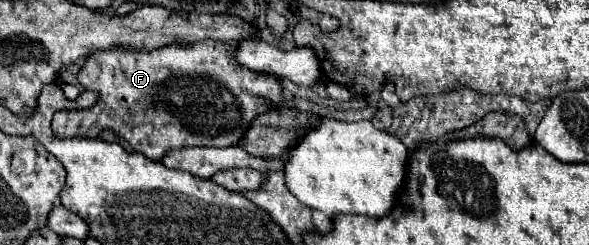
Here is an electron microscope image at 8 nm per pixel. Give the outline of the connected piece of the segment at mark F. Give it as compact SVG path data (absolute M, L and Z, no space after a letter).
M198 41L192 45L172 43L154 51L132 51L132 49L108 49L96 51L84 59L78 71L78 81L84 89L96 91L100 95L98 103L90 109L58 111L52 119L54 135L60 139L86 137L96 139L102 129L114 131L118 137L126 139L136 153L146 155L152 161L162 161L162 157L172 149L184 147L230 147L238 145L244 131L250 127L252 119L270 111L270 105L282 101L282 83L278 77L248 71L232 59L238 43L222 41Z

